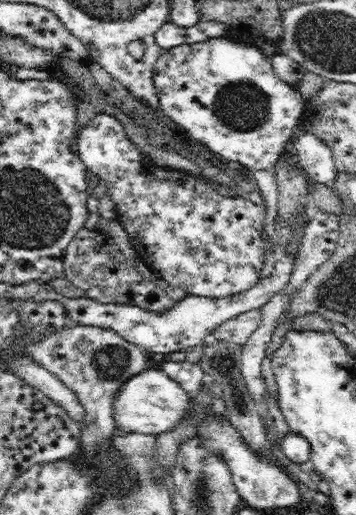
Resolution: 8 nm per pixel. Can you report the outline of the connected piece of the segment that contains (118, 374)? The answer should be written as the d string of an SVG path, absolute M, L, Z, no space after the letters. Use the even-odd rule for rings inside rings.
M81 324L63 326L32 344L25 344L24 353L55 374L78 396L83 406L83 427L79 453L73 460L77 466L90 469L87 467L96 463L99 447L115 430L113 405L119 389L133 375L145 369L145 355L138 345L129 343L112 329Z

